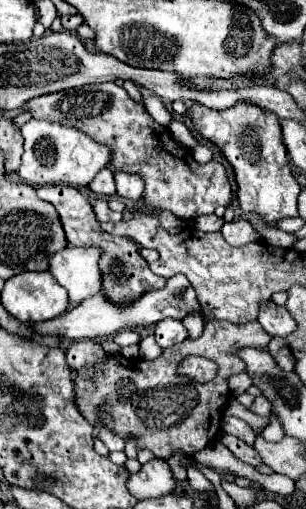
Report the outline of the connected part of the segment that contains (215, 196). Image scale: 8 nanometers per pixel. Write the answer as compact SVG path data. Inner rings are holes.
M115 82L91 84L83 88L71 88L69 92L53 92L31 98L23 108L37 120L59 122L87 134L99 144L111 148L113 158L109 168L113 172L139 174L145 180L145 202L153 212L171 210L179 218L197 218L213 214L217 206L231 202L231 184L225 166L211 160L207 164L195 164L191 152L177 146L167 128L159 126L143 104L129 98L125 88Z

